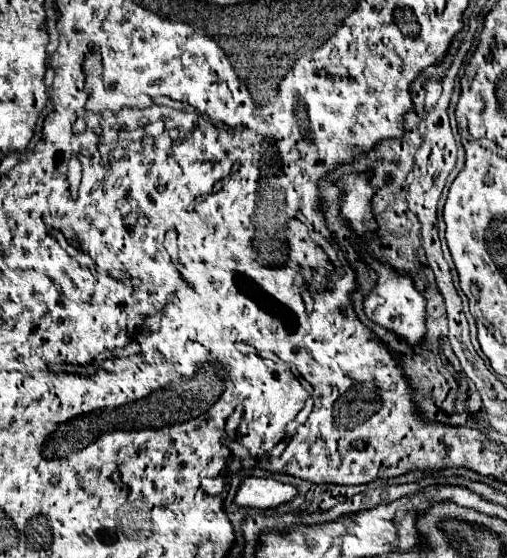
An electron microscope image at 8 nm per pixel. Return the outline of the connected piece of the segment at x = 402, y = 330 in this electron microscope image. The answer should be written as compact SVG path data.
M365 257L367 265L371 265L379 273L377 287L371 291L371 295L365 299L365 313L369 319L375 323L395 331L407 343L411 345L421 345L423 335L425 335L425 299L419 295L419 291L413 287L411 277L399 277L391 267L379 263L373 257Z

